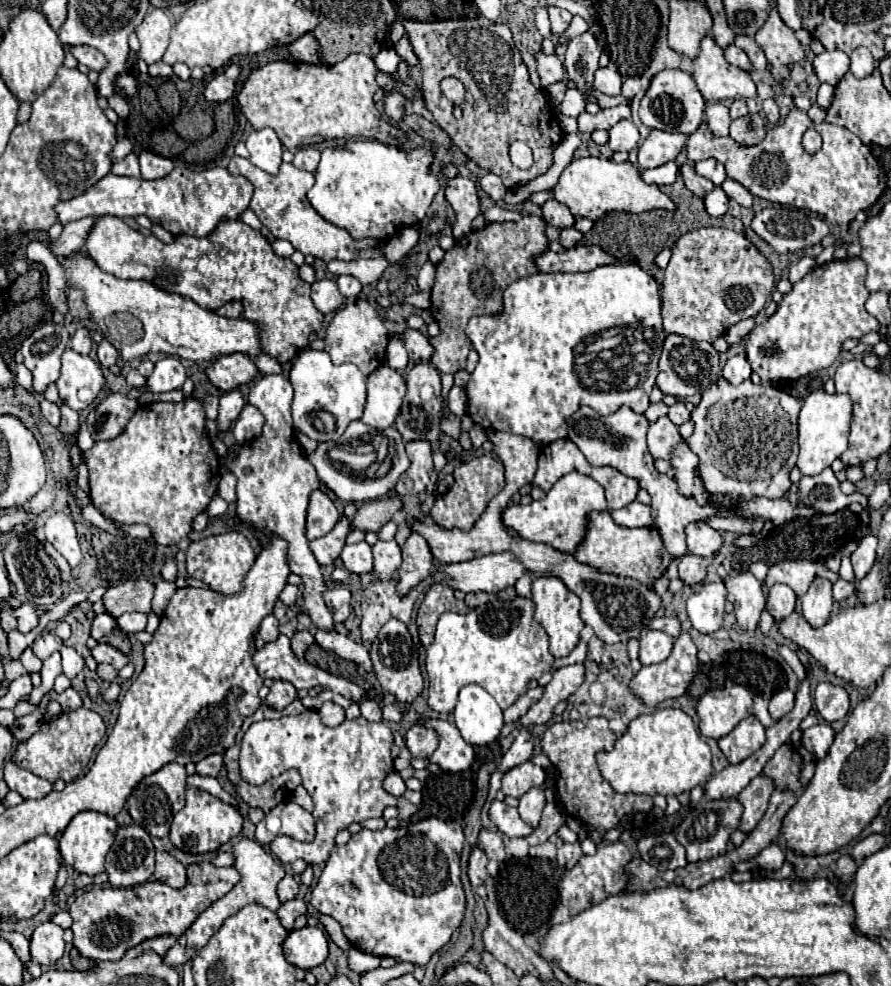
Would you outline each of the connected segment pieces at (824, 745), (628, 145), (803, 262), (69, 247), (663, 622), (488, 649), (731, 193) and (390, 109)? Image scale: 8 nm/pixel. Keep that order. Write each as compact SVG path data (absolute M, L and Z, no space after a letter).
M821 723L815 727L809 727L805 731L801 731L801 747L807 749L809 753L813 753L817 759L823 759L827 755L827 749L833 743L835 731L831 729L829 723Z
M623 119L609 129L607 145L613 151L631 151L637 147L637 143L639 143L639 129L631 119Z
M805 256L789 269L789 281L795 283L801 280L809 271L816 267L816 260L813 257Z
M85 217L85 219L79 219L79 221L67 223L63 233L59 235L59 239L49 243L49 251L57 257L67 257L69 253L81 249L85 245L89 229L93 227L93 221L95 221L93 217Z
M655 617L651 623L649 623L651 629L659 629L659 631L665 631L667 635L671 637L679 637L681 635L681 623L677 617Z
M519 595L511 601L479 605L465 615L443 613L437 623L435 641L427 647L429 707L437 713L451 713L459 689L477 683L495 697L501 709L507 709L527 691L531 681L551 671L555 657L549 651L549 635L533 619L533 613L533 599Z
M725 179L721 187L723 187L723 191L727 193L727 197L735 199L735 201L737 201L739 205L743 205L743 207L751 207L753 195L751 195L741 183L737 183L737 181L733 181L733 179Z
M391 89L385 99L385 113L393 123L401 123L405 115L405 95L397 89Z

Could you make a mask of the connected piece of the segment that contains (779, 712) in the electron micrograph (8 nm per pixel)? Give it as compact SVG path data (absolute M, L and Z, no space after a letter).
M783 689L779 693L775 693L769 701L769 713L771 717L777 721L781 717L785 717L791 709L793 709L793 703L795 703L795 693L789 691L789 689Z

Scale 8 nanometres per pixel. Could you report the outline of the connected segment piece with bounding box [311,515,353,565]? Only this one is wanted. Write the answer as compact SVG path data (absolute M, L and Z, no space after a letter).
M343 515L337 521L337 525L333 527L333 531L329 531L327 535L311 541L311 551L313 551L315 559L319 561L319 565L331 565L341 555L345 539L351 531L353 531L353 523L351 523L351 519L347 519Z

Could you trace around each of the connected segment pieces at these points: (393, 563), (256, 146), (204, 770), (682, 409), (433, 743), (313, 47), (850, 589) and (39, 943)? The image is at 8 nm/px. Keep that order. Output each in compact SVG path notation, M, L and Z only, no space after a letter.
M379 539L373 545L373 557L375 557L373 573L379 577L391 577L393 571L401 565L401 547L397 545L395 539L391 541Z
M269 127L261 129L261 131L253 131L249 133L247 141L247 151L249 151L249 161L267 171L267 173L277 173L279 165L281 165L281 153L283 153L283 145L277 137L277 133Z
M219 753L207 755L195 767L197 767L199 775L211 775L211 777L215 777L221 771L221 767L223 767L223 755L219 755Z
M677 401L673 407L669 407L669 419L675 425L681 425L681 423L689 421L689 411L687 411L687 407L685 407L683 401Z
M415 723L405 733L405 745L409 747L413 757L429 757L437 749L437 741L439 741L437 731L419 723Z
M311 33L299 37L295 43L289 45L289 53L299 59L299 61L305 61L305 63L319 63L317 61L317 41Z
M841 577L833 583L833 597L835 597L835 601L839 601L839 603L847 601L853 593L855 593L855 585L853 585L853 583L849 583L849 581L841 579Z
M53 921L41 923L31 935L33 961L39 963L41 967L47 967L47 965L53 965L57 959L61 959L63 951L65 951L63 933L65 931L59 925L55 925Z

